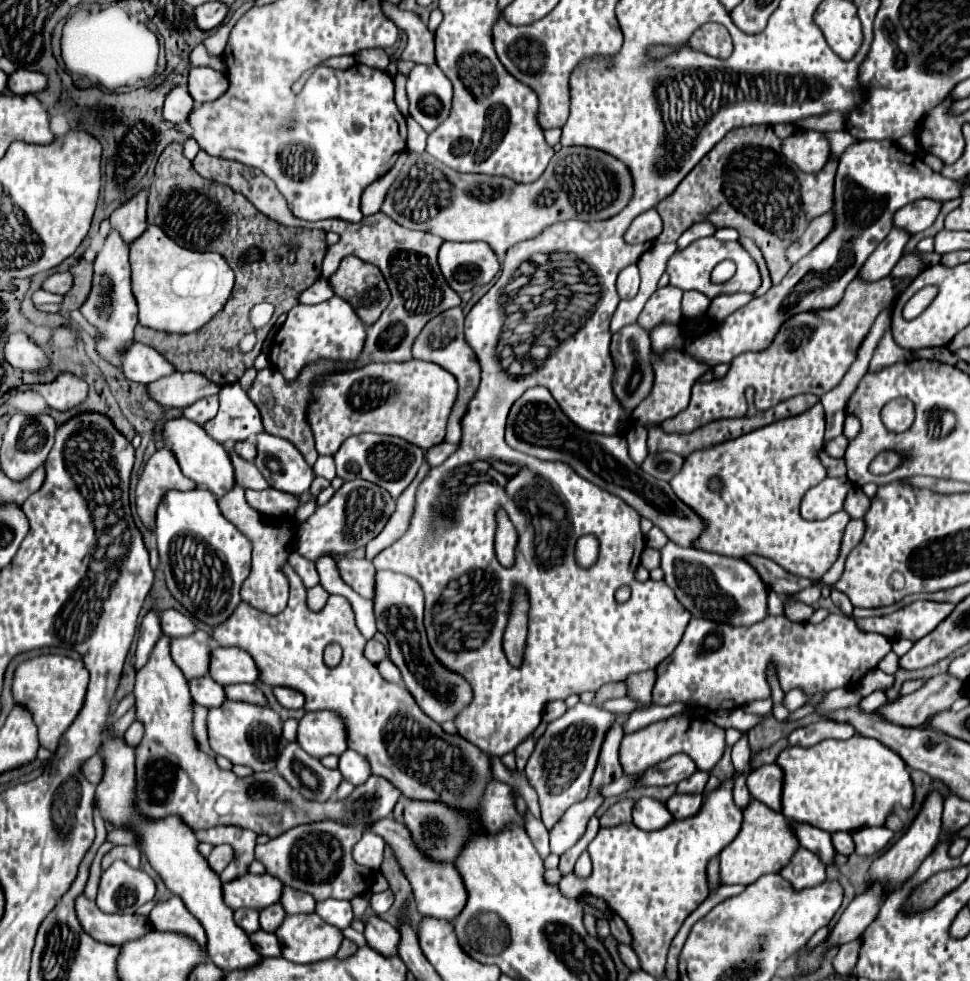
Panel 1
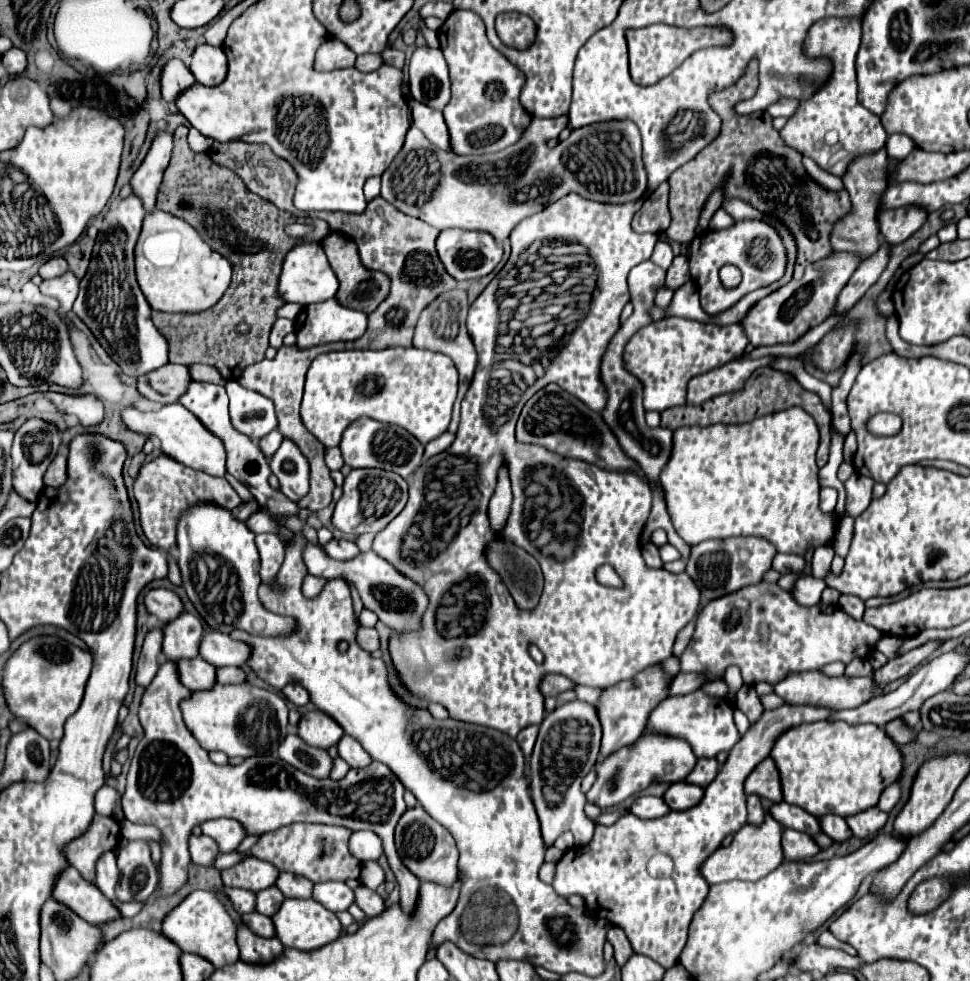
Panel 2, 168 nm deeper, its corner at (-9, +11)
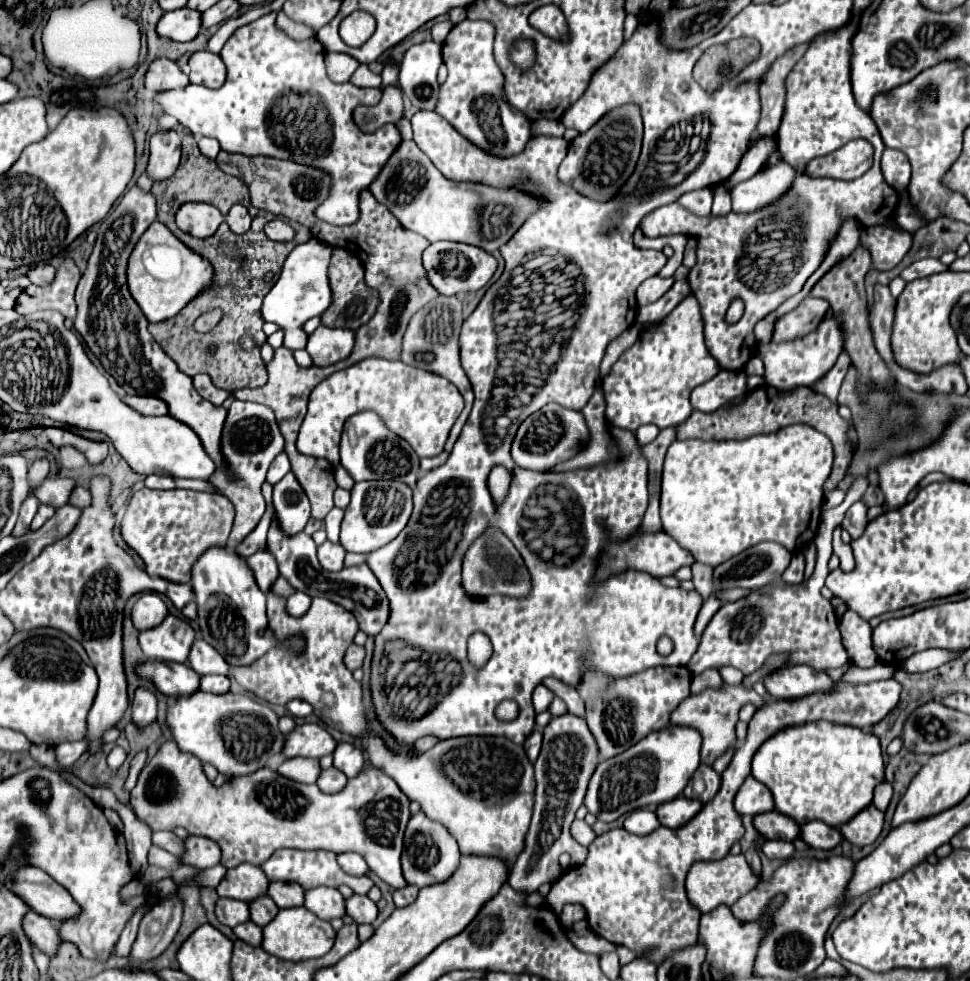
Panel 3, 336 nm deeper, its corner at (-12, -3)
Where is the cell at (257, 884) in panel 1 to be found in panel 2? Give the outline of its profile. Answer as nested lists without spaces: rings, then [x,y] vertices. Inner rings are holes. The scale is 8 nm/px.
[[[247,856],[247,860],[241,860],[239,864],[221,872],[225,886],[247,888],[253,892],[273,886],[277,876],[279,876],[279,870],[273,868],[273,864],[253,858],[253,856]]]

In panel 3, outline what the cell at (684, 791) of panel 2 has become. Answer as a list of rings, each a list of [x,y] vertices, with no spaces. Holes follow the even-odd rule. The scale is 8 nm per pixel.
[[[678,796],[678,798],[670,800],[670,802],[660,804],[658,810],[656,810],[656,814],[658,814],[662,826],[680,828],[686,822],[690,822],[700,810],[702,810],[702,802],[690,800],[690,798],[684,798],[684,796]]]

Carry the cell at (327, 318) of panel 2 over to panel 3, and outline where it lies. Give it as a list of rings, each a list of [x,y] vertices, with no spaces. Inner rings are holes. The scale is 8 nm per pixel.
[[[318,326],[308,336],[306,352],[310,354],[316,366],[328,366],[328,364],[336,364],[348,358],[354,348],[354,340],[356,340],[354,330]]]

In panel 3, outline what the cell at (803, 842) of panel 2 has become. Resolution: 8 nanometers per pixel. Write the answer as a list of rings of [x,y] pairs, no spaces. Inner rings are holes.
[[[766,840],[764,844],[764,854],[768,858],[778,858],[778,860],[790,860],[794,856],[796,848],[792,842],[784,842],[784,840]]]

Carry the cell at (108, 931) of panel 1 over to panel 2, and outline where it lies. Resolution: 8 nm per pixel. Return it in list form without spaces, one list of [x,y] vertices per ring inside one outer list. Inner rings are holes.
[[[65,868],[65,872],[57,876],[53,898],[59,904],[65,904],[69,910],[77,912],[77,916],[93,926],[121,918],[117,908],[113,908],[113,904],[99,892],[99,888],[85,882],[75,868]]]

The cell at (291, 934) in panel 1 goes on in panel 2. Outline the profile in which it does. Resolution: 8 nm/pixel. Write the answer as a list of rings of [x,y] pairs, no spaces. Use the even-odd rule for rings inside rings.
[[[287,898],[281,908],[271,916],[273,926],[275,926],[275,936],[281,940],[285,948],[297,948],[297,950],[317,950],[333,940],[337,940],[343,932],[337,916],[323,908],[319,902],[313,898],[299,900],[299,898]]]

